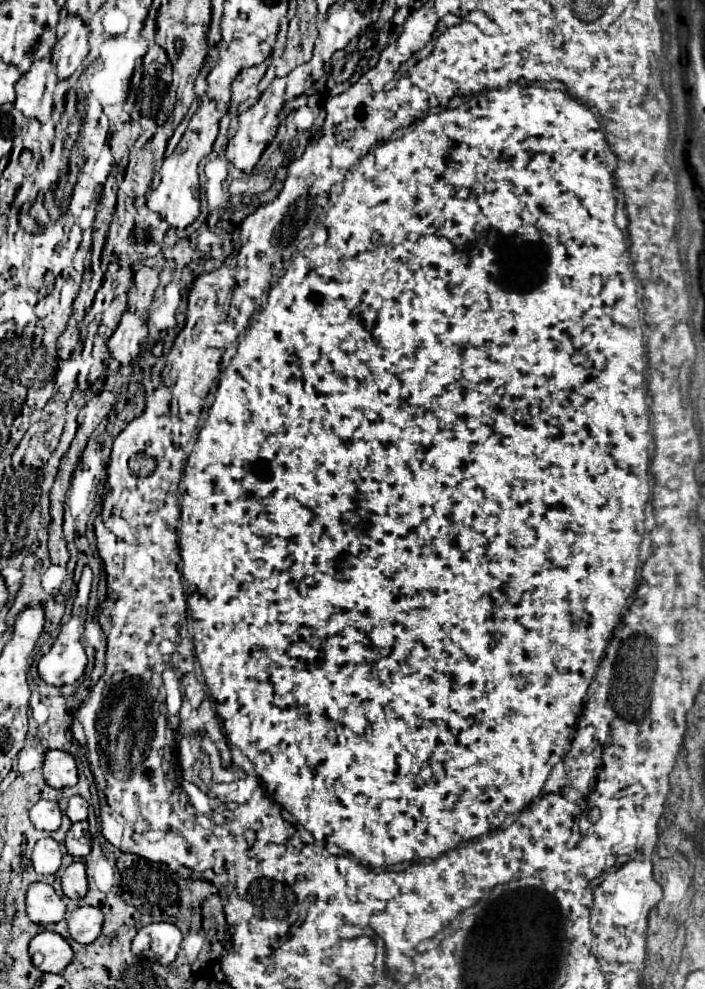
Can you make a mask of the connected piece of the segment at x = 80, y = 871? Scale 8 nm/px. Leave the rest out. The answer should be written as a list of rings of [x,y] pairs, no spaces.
[[[72,863],[70,867],[66,867],[62,875],[62,891],[70,899],[80,899],[86,895],[88,883],[84,873],[84,863]]]

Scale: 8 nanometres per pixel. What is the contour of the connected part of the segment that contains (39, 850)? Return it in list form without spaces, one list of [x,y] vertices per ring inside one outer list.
[[[52,837],[40,839],[40,841],[34,845],[32,865],[34,865],[34,871],[36,871],[36,873],[44,873],[44,875],[56,873],[56,871],[60,869],[60,863],[62,863],[60,845],[58,845]]]

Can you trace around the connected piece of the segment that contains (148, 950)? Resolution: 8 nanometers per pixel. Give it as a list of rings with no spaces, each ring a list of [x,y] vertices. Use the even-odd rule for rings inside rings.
[[[152,923],[138,931],[132,941],[132,951],[140,957],[158,961],[160,965],[170,965],[176,959],[182,933],[172,923]]]

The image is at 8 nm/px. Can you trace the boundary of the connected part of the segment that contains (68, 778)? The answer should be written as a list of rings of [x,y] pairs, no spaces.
[[[60,749],[46,751],[44,779],[54,789],[64,789],[64,787],[76,785],[78,783],[78,773],[76,773],[74,757],[66,751],[60,751]]]

